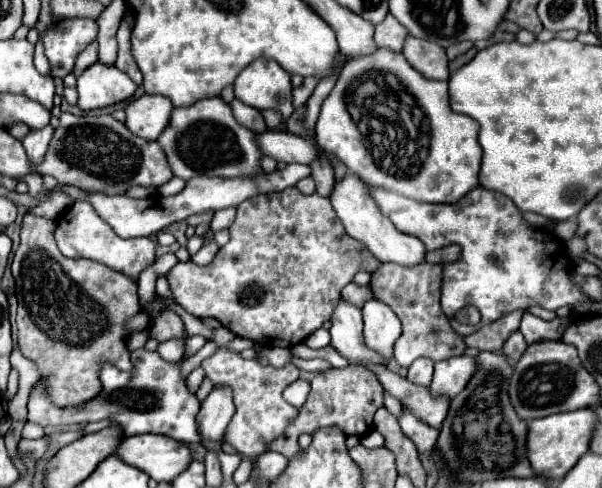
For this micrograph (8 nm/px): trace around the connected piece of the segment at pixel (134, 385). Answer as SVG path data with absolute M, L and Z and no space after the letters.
M146 349L134 351L134 369L118 371L112 365L104 365L100 373L102 391L92 401L86 401L80 407L56 407L46 401L42 385L34 387L28 401L28 421L38 423L42 427L52 425L76 425L76 423L92 423L102 419L114 419L122 425L124 435L142 435L156 433L166 435L182 443L202 443L196 431L196 415L200 403L196 395L192 395L186 387L186 381L180 377L180 363L170 365L162 361L156 351L150 353Z

